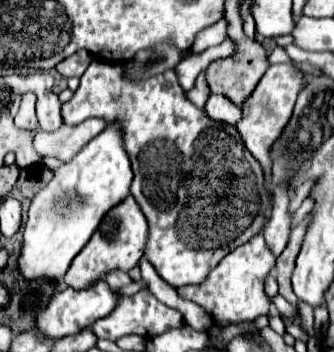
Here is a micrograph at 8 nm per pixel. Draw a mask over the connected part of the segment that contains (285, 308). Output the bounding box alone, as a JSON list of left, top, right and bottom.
[272,295,298,319]

